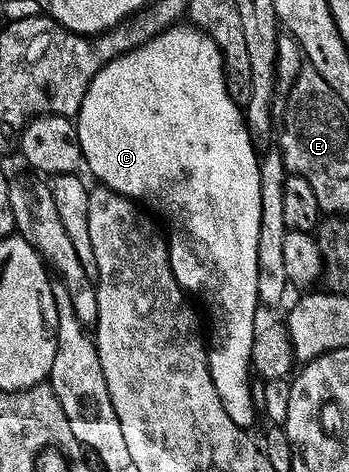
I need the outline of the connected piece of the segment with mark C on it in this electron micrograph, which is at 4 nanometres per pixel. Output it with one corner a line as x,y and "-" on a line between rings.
175,25
169,27
167,31
162,31
152,41
148,41
124,55
116,56
108,65
104,65
94,75
94,80
88,85
86,96
82,102
82,108
78,110
76,116
76,126
78,129
78,140
82,146
82,157
85,170
90,170
95,175
97,182
133,201
140,199
154,199
158,206
158,211
170,222
168,235
170,248
170,268
176,277
176,281
187,293
193,291
210,291
214,287
214,282
218,279
218,271
226,271
226,291
222,291
214,299
214,304
210,307
210,315
214,318
214,336
208,339
208,358
210,360
210,376
212,385
216,385
216,393
224,405
224,413
236,421
236,425
243,429
250,429
254,423
254,411
256,415
256,399
250,396
250,375
252,376
252,364
250,354
254,344
254,332
256,322
254,318
260,310
260,302
257,295
257,238
260,235
260,155
255,144
250,142
250,134
246,128
244,111
239,104
232,101
232,97
226,88
226,73
222,69
222,54
220,49
212,41
210,35
198,30
193,25

